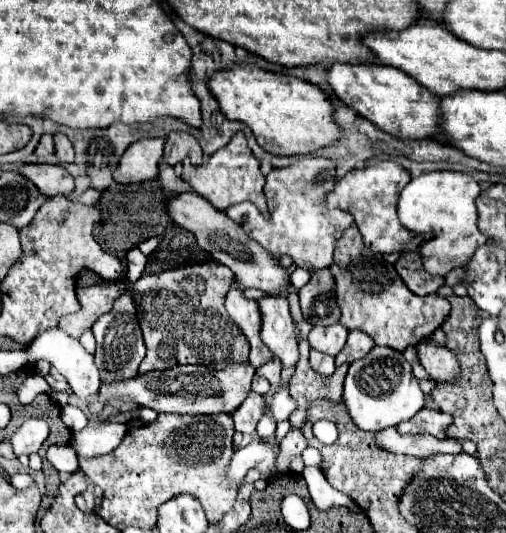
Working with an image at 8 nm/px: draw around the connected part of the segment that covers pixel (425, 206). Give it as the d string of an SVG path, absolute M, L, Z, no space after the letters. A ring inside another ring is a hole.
M426 172L410 180L398 200L398 216L402 226L412 232L434 232L436 236L420 246L424 268L434 276L446 276L456 266L466 266L472 254L486 242L484 232L478 228L476 198L480 184L464 172Z

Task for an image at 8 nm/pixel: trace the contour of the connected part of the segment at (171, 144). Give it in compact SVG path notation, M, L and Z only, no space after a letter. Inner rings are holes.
M170 132L170 136L166 138L166 146L164 146L164 162L174 166L182 162L184 158L190 158L194 166L202 164L204 154L202 154L198 140L186 132Z

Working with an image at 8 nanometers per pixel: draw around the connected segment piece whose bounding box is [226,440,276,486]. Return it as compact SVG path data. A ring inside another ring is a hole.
M254 440L244 448L238 448L228 464L226 470L226 482L230 486L238 486L244 482L244 476L248 470L258 468L262 472L270 472L276 466L276 456L272 452L272 446L264 440Z

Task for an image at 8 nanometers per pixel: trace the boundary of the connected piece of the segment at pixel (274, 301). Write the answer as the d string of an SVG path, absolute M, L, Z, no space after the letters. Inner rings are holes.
M266 296L258 300L258 306L262 314L262 342L272 350L274 356L282 360L284 368L294 368L298 362L298 344L288 300Z

